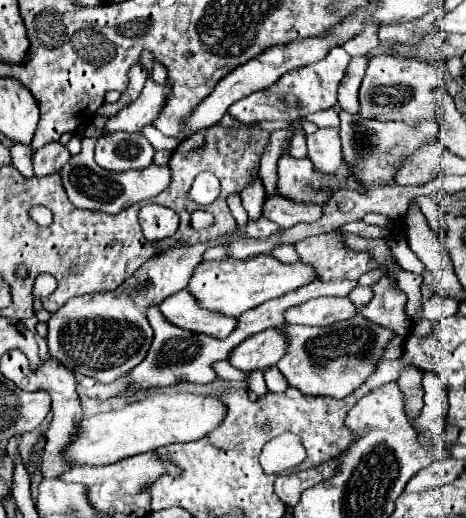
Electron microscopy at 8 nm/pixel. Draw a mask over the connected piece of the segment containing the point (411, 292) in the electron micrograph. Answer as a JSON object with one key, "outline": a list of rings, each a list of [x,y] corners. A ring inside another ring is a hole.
{"outline":[[[399,271],[397,273],[397,283],[407,295],[407,315],[409,315],[411,321],[415,319],[415,313],[419,311],[419,305],[421,305],[421,289],[419,289],[421,281],[423,279],[415,273],[409,273],[409,271]]]}

